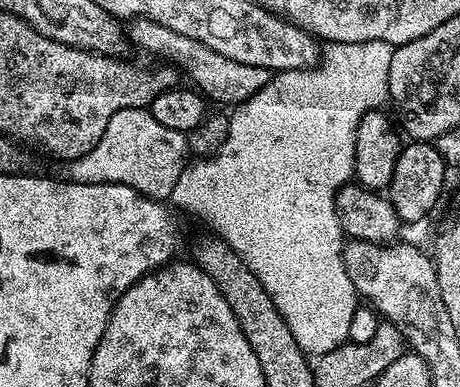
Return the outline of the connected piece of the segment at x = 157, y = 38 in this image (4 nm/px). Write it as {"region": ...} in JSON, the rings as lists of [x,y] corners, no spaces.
{"region":[[[138,17],[131,25],[131,38],[143,48],[152,48],[152,50],[163,56],[168,63],[171,63],[175,68],[179,69],[185,77],[191,80],[189,81],[202,95],[205,95],[210,101],[217,101],[223,104],[229,104],[228,106],[237,106],[241,102],[245,101],[247,97],[253,96],[258,90],[262,89],[269,80],[272,79],[273,74],[268,68],[259,66],[248,66],[241,62],[234,62],[229,58],[219,54],[215,50],[211,50],[209,46],[205,46],[197,39],[189,38],[186,35],[179,34],[178,31],[167,29],[165,26],[159,26],[151,22],[149,19],[143,19]]]}

